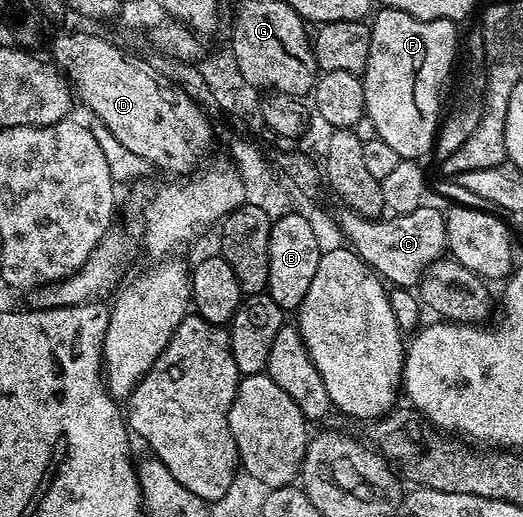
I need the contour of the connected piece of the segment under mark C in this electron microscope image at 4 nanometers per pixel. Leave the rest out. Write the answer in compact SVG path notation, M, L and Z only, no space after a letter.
M424 205L413 209L413 213L392 214L391 219L359 215L356 211L340 210L339 227L346 242L355 254L361 256L375 274L396 287L415 289L419 278L429 264L444 258L447 251L445 215L442 210Z

